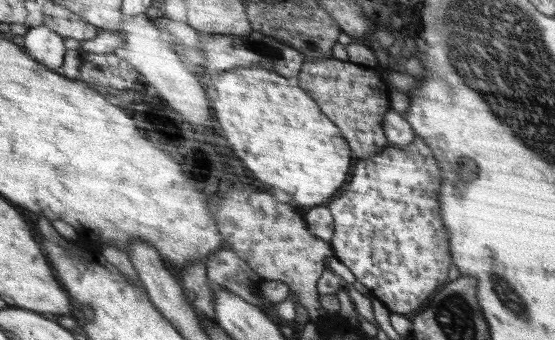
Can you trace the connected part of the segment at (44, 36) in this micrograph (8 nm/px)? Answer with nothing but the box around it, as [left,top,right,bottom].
[26,25,68,71]

